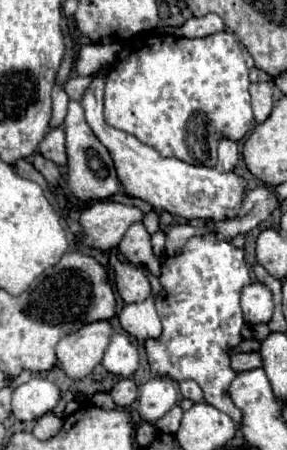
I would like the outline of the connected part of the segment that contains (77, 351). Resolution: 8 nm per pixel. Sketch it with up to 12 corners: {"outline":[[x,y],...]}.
{"outline":[[95,321],[57,343],[71,379],[101,363],[111,323]]}

